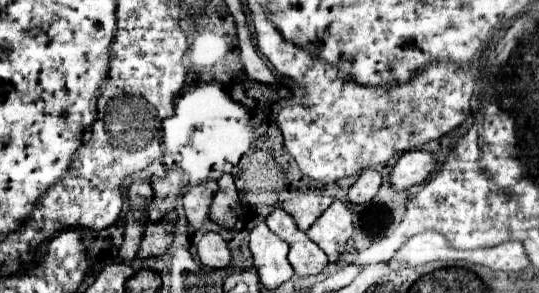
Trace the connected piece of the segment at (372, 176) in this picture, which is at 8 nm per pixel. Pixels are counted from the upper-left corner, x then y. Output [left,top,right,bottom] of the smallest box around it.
[348,170,382,204]

